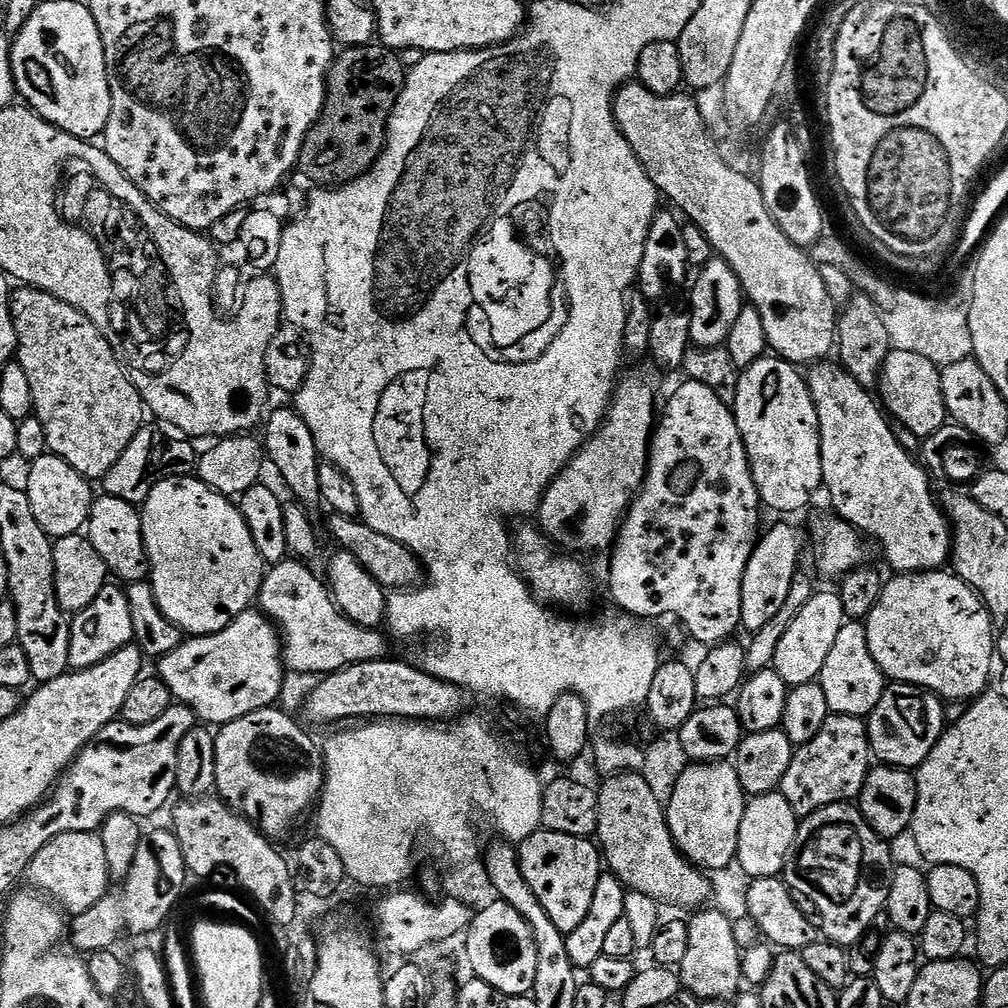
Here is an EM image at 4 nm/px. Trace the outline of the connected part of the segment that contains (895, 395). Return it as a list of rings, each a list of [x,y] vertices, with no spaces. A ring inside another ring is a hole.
[[[889,351],[884,369],[880,371],[878,385],[881,396],[879,399],[887,415],[902,422],[916,436],[923,438],[934,434],[934,430],[938,430],[949,419],[944,405],[940,374],[941,369],[934,362],[930,362],[930,358],[922,358],[922,354]]]

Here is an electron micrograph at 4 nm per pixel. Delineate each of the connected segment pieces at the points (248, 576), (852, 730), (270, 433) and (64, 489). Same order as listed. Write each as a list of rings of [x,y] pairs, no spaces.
[[[195,475],[175,476],[169,480],[158,482],[154,486],[154,490],[150,490],[148,499],[142,505],[140,521],[142,522],[142,534],[144,535],[144,548],[148,552],[150,583],[156,604],[160,607],[160,613],[170,622],[174,622],[181,632],[192,636],[209,636],[225,628],[234,618],[238,618],[238,614],[247,612],[253,607],[254,601],[260,594],[260,583],[264,580],[266,565],[263,558],[258,554],[258,546],[254,546],[250,526],[246,526],[239,507],[229,497],[202,483]]]
[[[832,714],[810,742],[793,751],[790,770],[786,770],[786,778],[782,778],[778,790],[800,818],[831,804],[852,802],[859,797],[872,759],[867,723],[858,716]]]
[[[295,407],[280,408],[277,412],[269,411],[263,421],[263,428],[262,445],[266,460],[278,466],[278,471],[284,480],[284,488],[288,492],[292,491],[291,499],[308,510],[321,507],[317,470],[321,466],[322,457],[316,451],[316,443],[314,436],[310,434],[310,428],[306,426],[306,422],[302,422]]]
[[[51,454],[31,461],[27,468],[26,491],[30,498],[30,510],[34,510],[34,522],[38,522],[38,526],[42,526],[42,530],[52,537],[53,541],[83,533],[94,499],[93,485],[88,479],[78,474],[74,466]]]

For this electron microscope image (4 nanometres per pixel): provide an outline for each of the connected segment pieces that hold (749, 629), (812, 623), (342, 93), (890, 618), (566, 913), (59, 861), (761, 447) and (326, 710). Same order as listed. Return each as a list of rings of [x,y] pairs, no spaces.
[[[780,523],[773,529],[765,531],[756,542],[756,549],[750,554],[750,562],[746,562],[746,574],[742,578],[742,614],[740,623],[745,633],[751,634],[762,630],[778,609],[786,603],[786,594],[790,594],[790,586],[794,582],[794,574],[800,564],[800,536],[788,525]]]
[[[817,591],[816,595],[802,606],[802,614],[790,622],[786,630],[786,635],[782,637],[782,642],[778,642],[778,650],[772,659],[772,667],[789,684],[811,684],[819,681],[822,665],[826,663],[826,657],[830,655],[830,649],[834,647],[834,642],[838,639],[838,630],[846,622],[844,611],[842,610],[842,598],[839,591],[824,592]]]
[[[379,42],[363,44],[357,48],[344,48],[343,51],[333,59],[332,69],[328,71],[328,85],[324,91],[324,105],[320,111],[319,118],[314,122],[314,126],[306,134],[306,142],[302,142],[302,150],[300,151],[299,171],[304,171],[310,179],[316,183],[316,186],[339,186],[348,184],[352,180],[356,180],[359,176],[363,176],[373,164],[376,163],[380,153],[384,150],[384,145],[388,136],[388,119],[392,117],[392,107],[396,105],[396,98],[402,94],[404,89],[404,77],[406,69],[402,66],[399,55],[391,48],[385,48]]]
[[[948,570],[909,572],[891,578],[866,621],[870,654],[885,677],[927,688],[945,702],[971,702],[984,695],[998,640],[994,632],[992,636],[992,616],[979,593]]]
[[[537,831],[529,834],[519,845],[520,869],[530,890],[534,890],[534,898],[542,902],[542,910],[550,914],[550,922],[567,934],[578,930],[578,925],[590,910],[590,902],[602,874],[602,853],[591,839]]]
[[[67,832],[38,850],[26,873],[31,887],[51,898],[65,913],[88,911],[99,899],[109,895],[110,877],[106,866],[106,850],[90,832]]]
[[[775,354],[761,356],[758,362],[743,369],[739,376],[740,381],[736,384],[734,411],[738,430],[742,434],[742,442],[746,446],[754,486],[760,495],[760,503],[783,514],[800,512],[811,502],[812,495],[816,491],[818,493],[821,491],[824,482],[818,410],[814,406],[814,398],[808,389],[807,379],[797,365],[789,360],[782,360]]]
[[[392,659],[367,660],[327,673],[321,679],[324,681],[309,694],[304,704],[305,714],[316,724],[336,724],[339,720],[360,722],[365,718],[395,718],[401,722],[448,722],[461,711],[459,708],[463,706],[466,696],[456,685],[431,676],[423,667],[416,665],[415,668],[404,660]]]

